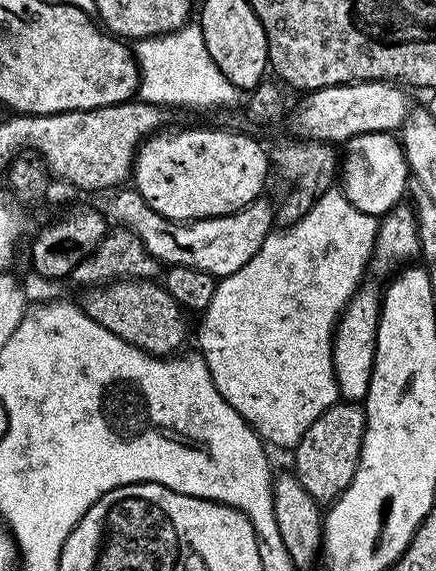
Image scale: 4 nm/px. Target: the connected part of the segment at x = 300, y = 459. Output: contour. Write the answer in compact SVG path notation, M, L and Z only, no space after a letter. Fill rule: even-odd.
M338 401L332 403L326 411L303 433L293 455L292 470L297 480L311 493L318 504L329 505L351 485L358 467L361 465L361 446L365 436L365 408L360 402Z

